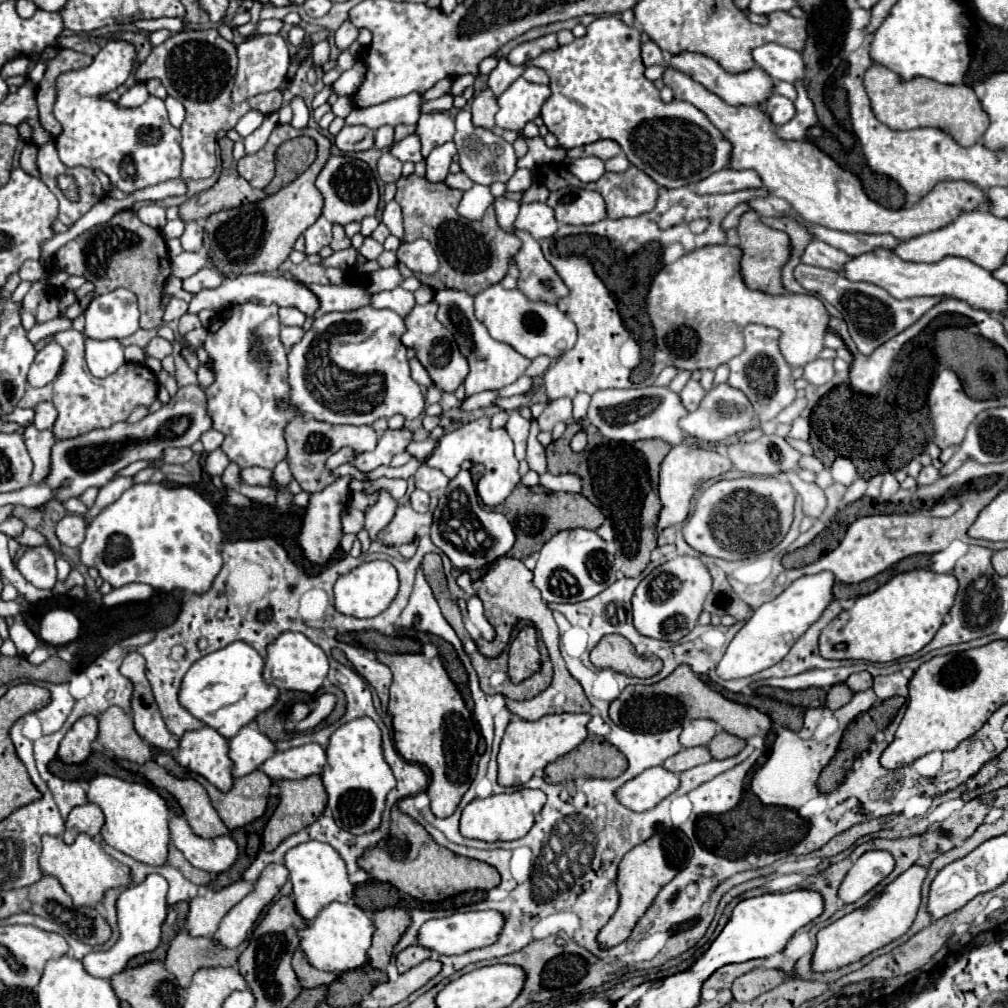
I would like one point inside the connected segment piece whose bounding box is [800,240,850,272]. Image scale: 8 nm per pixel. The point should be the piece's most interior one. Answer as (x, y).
(820, 254)

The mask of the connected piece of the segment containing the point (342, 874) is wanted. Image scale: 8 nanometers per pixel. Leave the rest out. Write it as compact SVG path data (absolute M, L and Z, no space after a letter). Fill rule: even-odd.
M316 840L298 844L296 848L292 848L292 850L286 852L284 866L290 872L292 896L294 896L296 912L304 920L316 918L316 914L324 906L328 906L330 902L350 902L352 900L354 886L348 880L344 860L340 858L340 854L336 854L336 850L332 850L332 846L328 846L324 842L316 842Z

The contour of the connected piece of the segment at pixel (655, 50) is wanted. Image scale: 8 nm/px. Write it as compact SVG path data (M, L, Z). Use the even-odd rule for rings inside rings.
M652 40L642 44L642 62L644 62L644 66L664 64L664 54L662 54L662 50Z

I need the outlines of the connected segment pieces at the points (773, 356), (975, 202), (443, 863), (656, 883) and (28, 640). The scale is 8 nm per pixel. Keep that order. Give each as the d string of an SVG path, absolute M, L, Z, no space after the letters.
M748 324L744 328L746 350L728 362L728 368L730 368L728 384L746 394L758 422L768 422L776 418L776 414L796 398L794 378L790 374L792 368L784 362L778 350L778 338L780 338L780 332L776 328L768 328L762 324Z
M666 68L662 80L674 90L676 100L694 104L732 144L730 168L756 170L768 194L784 198L804 222L816 222L820 226L840 232L892 234L898 240L904 240L912 238L912 234L926 234L928 230L938 230L940 226L944 226L944 222L952 222L952 218L956 218L960 210L978 208L980 198L984 198L984 192L968 182L942 182L940 186L936 186L936 190L926 194L918 204L910 206L908 210L884 208L866 196L860 180L852 172L840 168L814 144L780 140L776 136L776 126L758 106L728 106L722 98L706 90L688 74L678 72L674 68Z
M392 806L390 812L388 838L380 840L374 848L364 850L358 858L358 866L366 870L372 878L388 882L400 892L422 902L440 902L448 896L456 896L466 890L490 890L500 884L500 874L496 868L480 860L460 858L458 854L436 846L436 842L432 842L432 836L408 814L398 812L396 806Z
M680 830L658 832L622 856L618 864L618 878L616 878L616 886L620 892L620 904L618 904L616 914L608 920L608 924L598 932L598 938L596 938L602 950L616 946L630 936L638 918L650 908L660 888L668 884L682 868L686 868L688 858L690 858L690 848L688 848L686 836Z
M16 620L14 626L10 628L10 640L14 642L20 656L28 656L38 646L38 638L22 620Z

